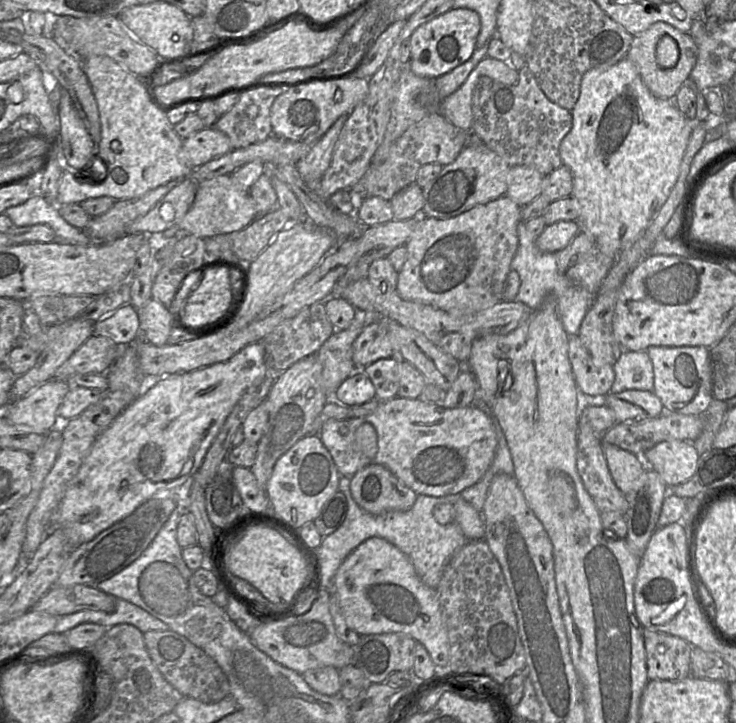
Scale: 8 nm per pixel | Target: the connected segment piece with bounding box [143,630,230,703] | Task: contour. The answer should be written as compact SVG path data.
M155 630L143 633L143 638L147 652L159 672L184 697L215 703L230 695L228 679L220 666L184 636L172 630Z

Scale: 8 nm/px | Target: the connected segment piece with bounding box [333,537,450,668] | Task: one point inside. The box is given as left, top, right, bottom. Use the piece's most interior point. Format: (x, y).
(378, 590)

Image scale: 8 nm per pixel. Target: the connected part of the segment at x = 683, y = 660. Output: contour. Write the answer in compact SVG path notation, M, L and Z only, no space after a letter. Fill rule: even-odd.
M644 628L649 680L681 681L690 676L692 646L682 638Z

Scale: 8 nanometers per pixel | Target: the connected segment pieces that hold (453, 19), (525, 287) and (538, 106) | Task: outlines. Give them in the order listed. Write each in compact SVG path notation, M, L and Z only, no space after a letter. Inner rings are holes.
M452 8L419 26L410 36L409 69L417 76L436 79L465 63L476 50L481 30L480 16L468 8Z
M524 221L518 224L517 231L519 245L510 265L511 269L518 272L520 276L520 287L515 301L524 303L532 310L536 310L540 308L547 294L554 293L558 301L558 314L566 333L569 336L578 335L582 321L593 304L596 295L574 284L558 270L556 253L541 251L536 245L536 238L528 232Z
M527 65L519 70L518 82L513 85L505 85L488 76L481 76L473 91L472 112L474 137L479 138L487 147L501 156L510 167L531 166L547 176L562 165L559 147L561 141L572 129L572 112L546 97Z

